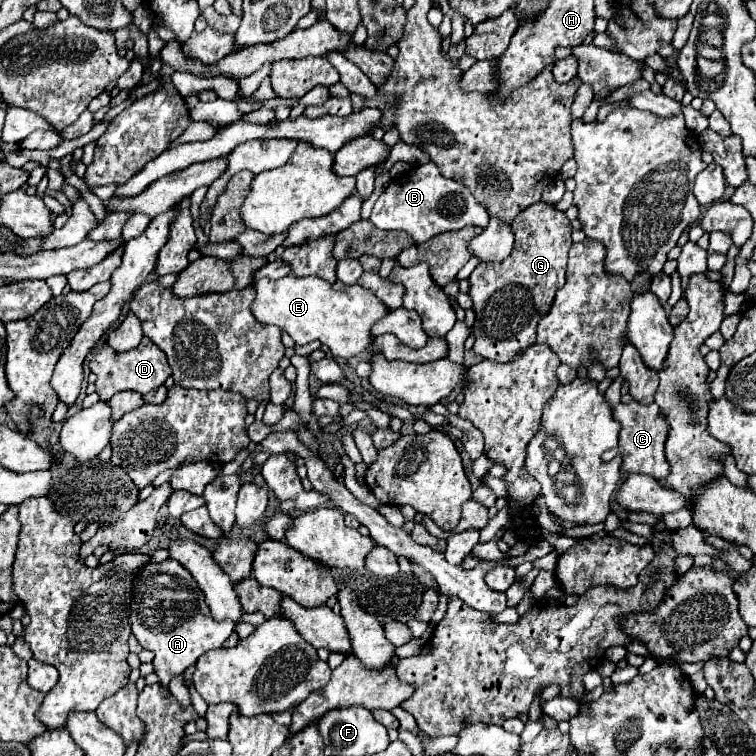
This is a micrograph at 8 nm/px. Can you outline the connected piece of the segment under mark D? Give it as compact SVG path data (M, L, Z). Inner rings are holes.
M146 336L138 344L138 348L132 348L128 352L114 352L108 344L104 344L96 352L96 356L90 360L90 370L98 376L96 392L100 394L100 398L104 402L108 402L114 394L118 394L122 390L134 390L140 394L148 394L148 392L156 390L158 386L162 386L166 382L166 378L172 374L166 354Z

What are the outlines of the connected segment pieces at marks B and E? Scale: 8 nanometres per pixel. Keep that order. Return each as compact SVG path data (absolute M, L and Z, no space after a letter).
M434 162L416 166L402 176L396 176L384 194L376 200L370 222L380 230L404 230L416 244L422 244L442 232L462 230L466 226L486 228L490 216L486 208L472 196L466 184L458 180L448 180L438 172Z
M290 274L280 280L262 278L256 280L252 286L256 290L252 314L260 324L274 324L280 330L288 332L296 346L306 346L318 340L330 348L334 358L354 358L362 350L366 350L372 340L372 324L388 314L384 304L380 304L380 300L376 300L374 294L370 294L370 290L362 288L360 284L330 284L318 276L298 278Z

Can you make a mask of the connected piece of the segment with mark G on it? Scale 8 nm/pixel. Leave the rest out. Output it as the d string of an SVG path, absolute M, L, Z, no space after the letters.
M538 202L532 204L530 208L524 208L514 218L512 228L516 236L512 254L502 262L480 262L470 274L470 298L474 302L472 308L476 314L476 322L472 326L472 334L476 342L472 350L478 356L496 362L512 362L518 354L522 354L526 348L530 348L536 342L538 322L542 316L546 316L546 312L550 312L556 290L562 288L566 282L566 262L568 262L568 250L572 246L570 220L564 216L564 212L554 210L546 202Z

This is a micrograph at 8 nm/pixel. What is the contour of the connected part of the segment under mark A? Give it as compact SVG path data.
M164 560L160 564L146 564L138 570L138 574L134 576L134 582L132 582L132 604L130 604L130 622L132 622L132 634L136 636L136 640L140 642L142 648L146 650L152 650L156 654L154 658L154 670L160 678L160 684L166 688L168 682L182 674L188 666L196 664L196 660L208 652L208 650L214 650L214 648L220 648L228 636L232 634L234 630L234 622L232 620L214 620L210 616L210 610L206 608L206 602L204 602L204 596L202 596L202 590L198 588L196 580L190 576L190 572L178 564L176 560Z

